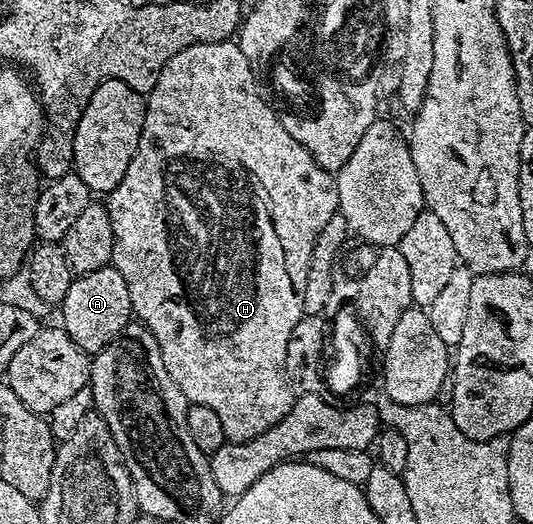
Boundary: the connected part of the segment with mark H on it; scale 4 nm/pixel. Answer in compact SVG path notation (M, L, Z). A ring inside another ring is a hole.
M232 40L211 42L210 44L194 44L190 48L182 48L182 52L178 52L178 56L170 56L170 60L166 60L166 68L162 68L162 72L158 76L158 84L154 84L154 88L146 95L142 136L138 140L134 160L130 160L130 168L126 168L126 176L122 180L122 184L118 184L118 188L114 188L106 196L110 224L114 228L114 248L112 249L111 265L115 266L118 272L122 272L122 280L126 280L126 288L130 288L130 304L132 305L135 321L144 329L149 330L158 340L158 348L162 352L162 364L166 368L166 372L170 372L170 380L174 380L174 384L178 384L178 388L188 397L189 403L206 404L206 408L218 412L222 432L225 439L230 442L254 440L254 436L262 436L262 432L274 428L274 424L278 424L278 420L282 420L282 416L286 416L286 412L290 412L294 401L294 391L284 374L286 344L290 340L290 332L294 332L294 324L298 324L298 320L305 315L302 296L306 292L306 272L312 259L314 244L318 240L318 232L322 232L322 227L330 220L330 216L338 213L340 208L338 188L336 187L333 171L318 165L314 160L314 156L310 156L310 152L306 152L306 148L302 148L302 144L298 144L298 140L294 140L294 136L290 136L290 132L286 132L286 128L282 128L281 115L277 111L275 114L268 107L267 100L260 95L260 90L256 87L256 74L257 71L250 64L250 60L246 60L246 56L242 56L240 45Z

